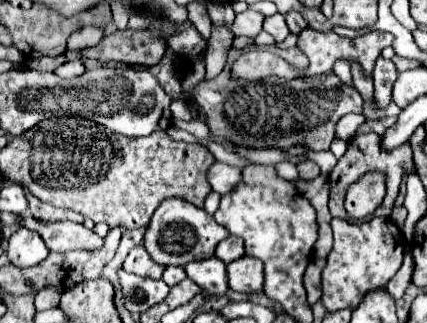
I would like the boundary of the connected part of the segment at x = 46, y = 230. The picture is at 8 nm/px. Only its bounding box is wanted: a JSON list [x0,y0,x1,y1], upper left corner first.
[20,212,102,252]

